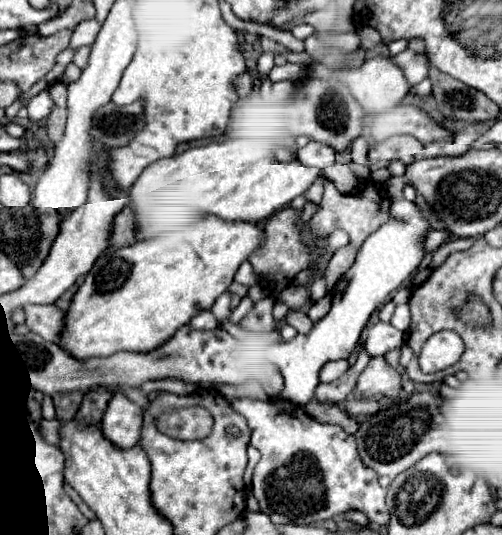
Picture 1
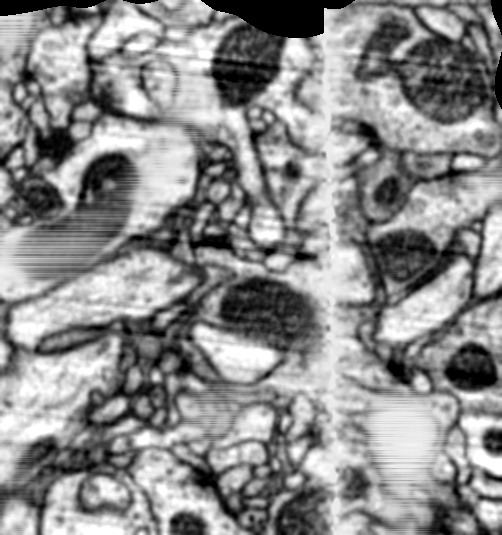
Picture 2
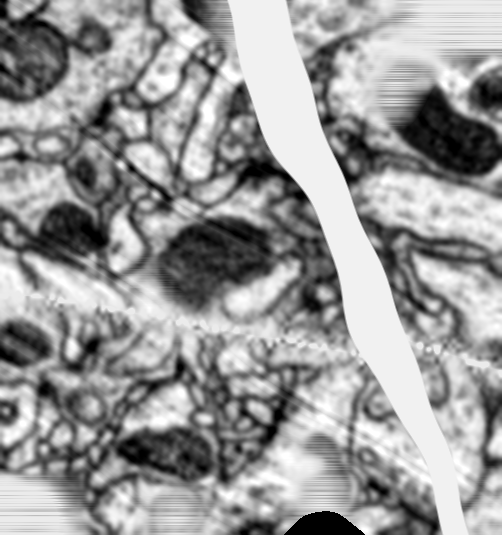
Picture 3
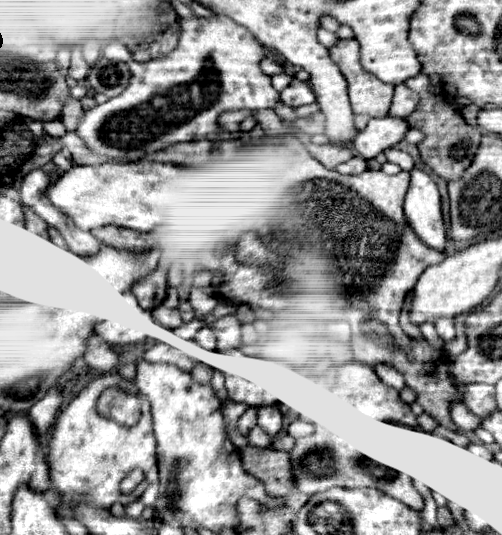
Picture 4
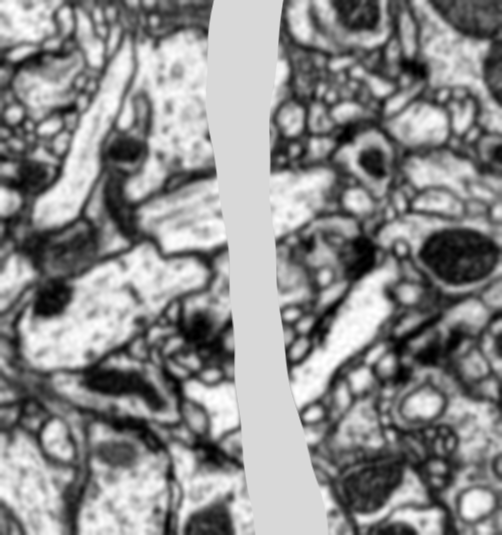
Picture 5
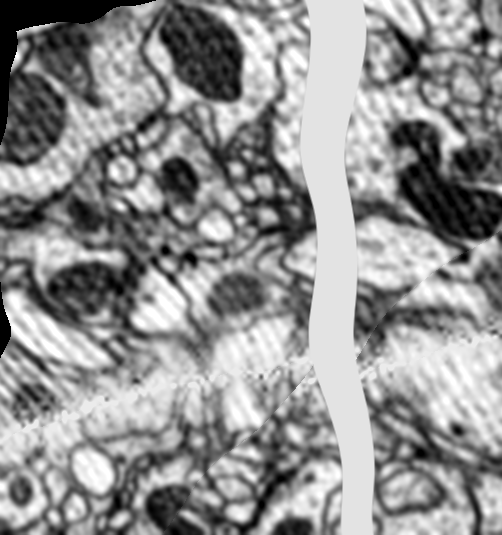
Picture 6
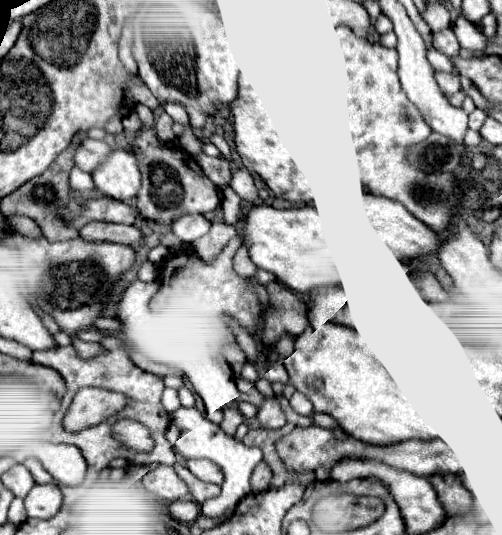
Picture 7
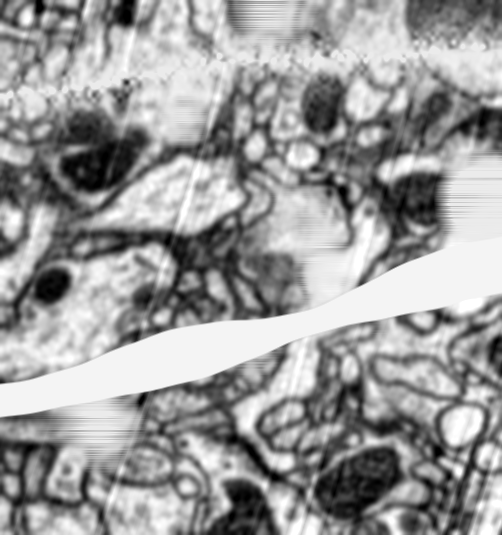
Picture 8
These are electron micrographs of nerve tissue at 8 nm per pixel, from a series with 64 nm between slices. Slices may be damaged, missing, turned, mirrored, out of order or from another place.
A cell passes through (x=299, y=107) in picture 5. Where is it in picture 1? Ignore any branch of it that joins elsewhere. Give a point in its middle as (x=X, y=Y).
(x=243, y=86)

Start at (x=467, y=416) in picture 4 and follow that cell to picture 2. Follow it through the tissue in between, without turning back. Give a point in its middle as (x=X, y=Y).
(x=443, y=469)

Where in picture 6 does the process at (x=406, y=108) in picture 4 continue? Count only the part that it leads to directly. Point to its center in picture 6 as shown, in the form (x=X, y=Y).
(x=121, y=169)

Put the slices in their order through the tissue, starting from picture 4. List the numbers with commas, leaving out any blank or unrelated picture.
4, 3, 2, 6, 8, 7, 1, 5

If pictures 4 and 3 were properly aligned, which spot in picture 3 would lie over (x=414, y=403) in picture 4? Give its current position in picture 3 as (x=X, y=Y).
(x=114, y=416)

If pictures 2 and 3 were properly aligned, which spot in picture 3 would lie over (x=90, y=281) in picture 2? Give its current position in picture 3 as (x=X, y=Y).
(x=427, y=187)

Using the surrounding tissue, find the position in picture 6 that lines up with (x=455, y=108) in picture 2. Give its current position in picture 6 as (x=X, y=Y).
(x=16, y=147)

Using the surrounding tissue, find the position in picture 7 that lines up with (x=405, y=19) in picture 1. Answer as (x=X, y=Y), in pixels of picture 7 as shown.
(x=85, y=104)

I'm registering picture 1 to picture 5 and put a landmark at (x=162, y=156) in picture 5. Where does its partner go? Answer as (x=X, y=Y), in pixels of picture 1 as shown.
(x=168, y=127)

